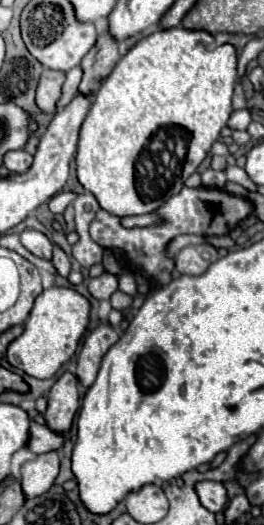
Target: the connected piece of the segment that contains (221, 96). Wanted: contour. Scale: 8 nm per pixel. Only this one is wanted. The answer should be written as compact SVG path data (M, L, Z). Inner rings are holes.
M175 27L175 29L165 29L165 31L155 31L143 39L139 39L135 43L135 47L125 53L119 63L113 67L111 75L103 81L103 85L97 91L97 99L91 105L83 125L81 125L81 133L79 133L79 143L77 143L77 179L79 183L85 187L85 191L93 193L97 203L101 205L101 209L109 211L111 215L117 217L129 217L129 215L145 215L145 213L155 213L157 207L161 207L165 203L165 199L169 199L169 195L177 195L183 185L185 179L197 171L197 167L201 165L201 161L207 157L211 145L219 139L221 129L227 125L227 119L231 117L233 109L231 109L231 97L233 97L233 87L237 81L237 55L235 55L235 47L231 45L221 45L215 47L213 45L213 37L205 31L187 31L183 27Z

